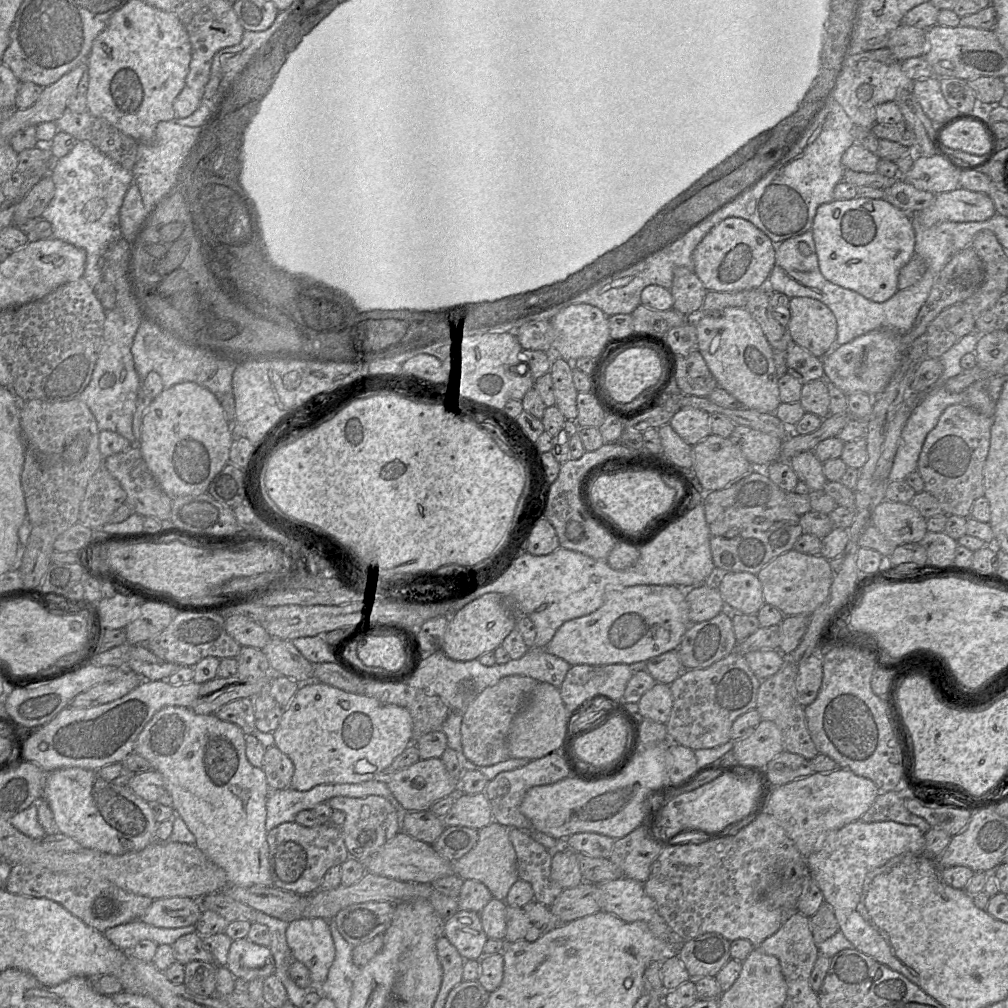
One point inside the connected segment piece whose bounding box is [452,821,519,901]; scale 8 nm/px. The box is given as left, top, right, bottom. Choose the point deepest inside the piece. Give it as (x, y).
(492, 861)

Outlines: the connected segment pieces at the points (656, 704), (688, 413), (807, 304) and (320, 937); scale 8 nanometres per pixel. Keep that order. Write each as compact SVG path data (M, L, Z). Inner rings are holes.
M656 683L642 695L637 704L642 719L666 724L672 709L670 686Z
M681 408L669 424L692 447L712 434L710 414L697 408Z
M794 297L789 301L787 331L791 342L823 358L836 345L837 322L832 311L819 300Z
M301 918L288 923L286 941L294 960L303 963L309 970L311 989L320 990L335 958L335 946L330 930L330 921L324 918Z

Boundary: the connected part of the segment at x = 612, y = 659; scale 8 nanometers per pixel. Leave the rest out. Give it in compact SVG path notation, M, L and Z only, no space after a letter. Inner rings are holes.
M635 585L613 587L604 595L603 604L594 612L565 621L545 651L571 666L608 665L648 661L679 647L690 626L686 590L674 585Z

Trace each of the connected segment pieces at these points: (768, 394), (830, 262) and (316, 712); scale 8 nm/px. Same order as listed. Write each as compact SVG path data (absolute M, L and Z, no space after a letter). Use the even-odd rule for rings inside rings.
M727 307L718 313L699 314L693 322L696 349L716 380L717 387L732 395L746 409L775 413L781 401L773 349L747 309Z
M853 198L820 205L812 234L818 265L829 282L883 303L898 290L898 275L915 252L915 232L910 214L885 199Z
M309 681L299 686L272 734L274 745L293 762L290 788L306 791L321 784L381 779L392 761L413 743L413 722L403 707Z

